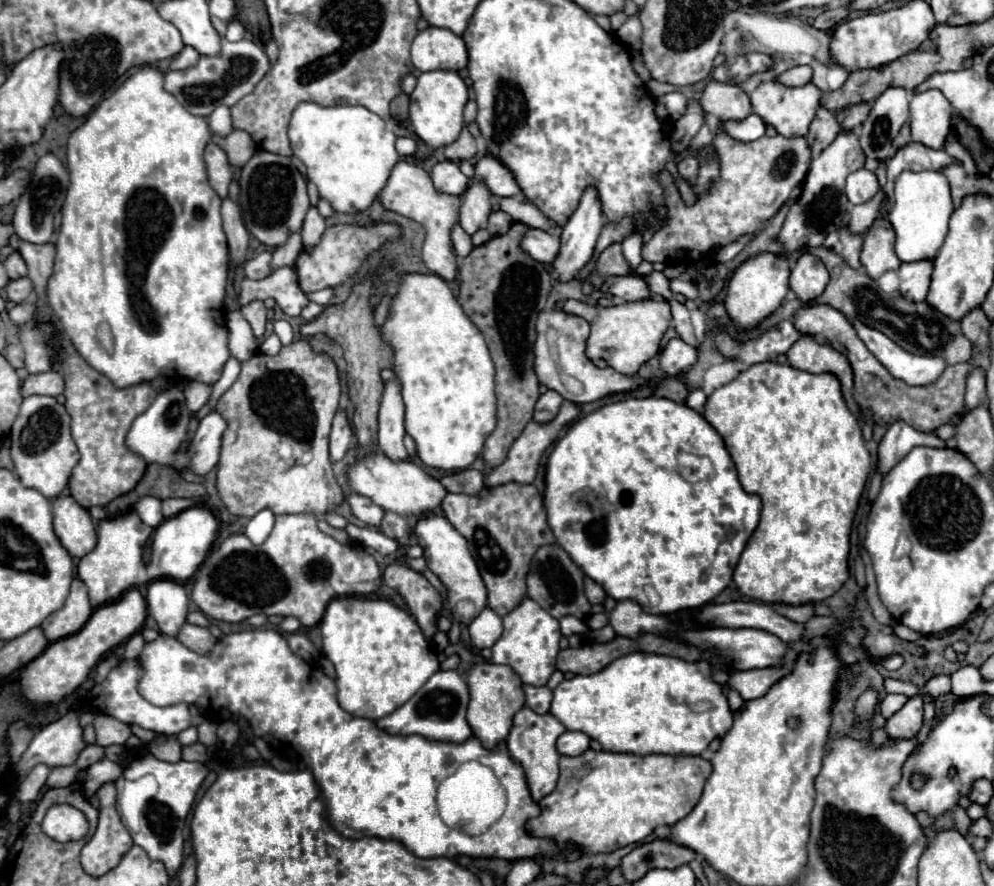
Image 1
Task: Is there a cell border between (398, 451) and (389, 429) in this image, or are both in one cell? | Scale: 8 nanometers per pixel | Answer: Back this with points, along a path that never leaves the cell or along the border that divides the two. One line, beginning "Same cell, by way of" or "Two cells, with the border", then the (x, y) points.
Same cell, by way of (388, 441)

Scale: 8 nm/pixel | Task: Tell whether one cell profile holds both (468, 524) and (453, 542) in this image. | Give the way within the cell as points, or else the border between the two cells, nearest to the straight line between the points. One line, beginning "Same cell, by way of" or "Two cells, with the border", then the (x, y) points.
Two cells, with the border (440, 512), (467, 540), (469, 551), (471, 551), (481, 577), (483, 577), (483, 581), (487, 586), (488, 606)

